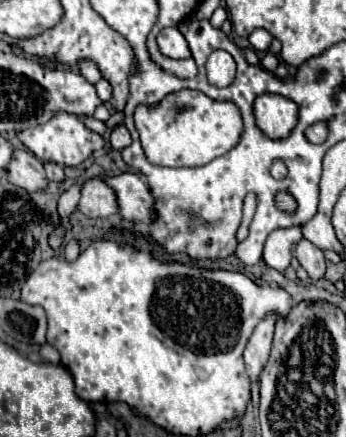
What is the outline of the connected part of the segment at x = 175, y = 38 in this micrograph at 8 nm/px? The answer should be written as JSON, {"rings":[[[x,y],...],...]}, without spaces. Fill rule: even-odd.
{"rings":[[[177,27],[161,29],[157,35],[157,45],[165,57],[171,57],[171,59],[189,59],[191,57],[187,41]]]}

